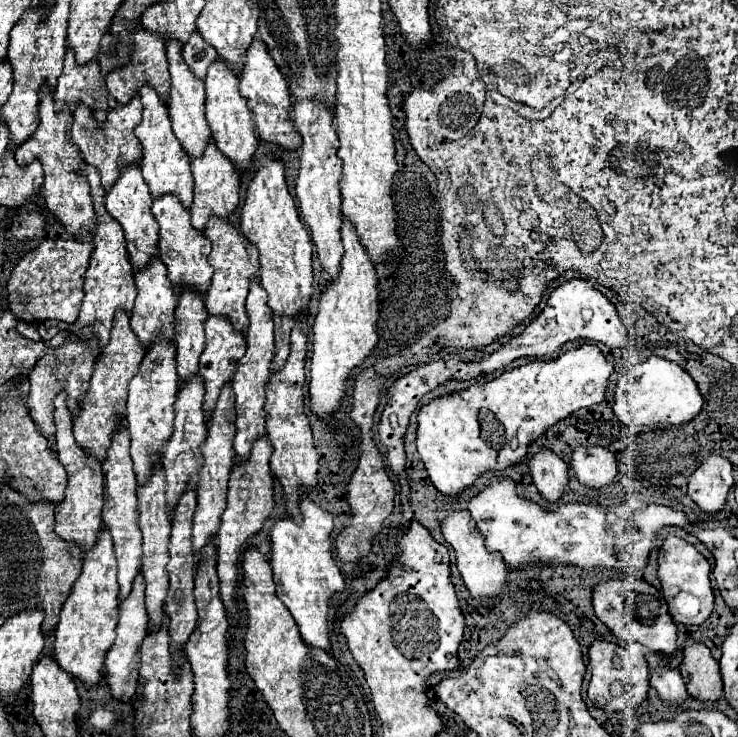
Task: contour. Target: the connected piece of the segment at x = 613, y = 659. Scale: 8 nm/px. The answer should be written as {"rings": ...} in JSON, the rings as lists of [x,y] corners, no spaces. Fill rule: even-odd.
{"rings":[[[593,640],[587,658],[591,664],[591,684],[589,684],[589,700],[597,702],[597,698],[605,698],[605,708],[611,712],[615,710],[629,710],[637,708],[645,698],[649,690],[649,666],[645,656],[635,644],[629,644],[629,648],[605,642],[605,640]]]}

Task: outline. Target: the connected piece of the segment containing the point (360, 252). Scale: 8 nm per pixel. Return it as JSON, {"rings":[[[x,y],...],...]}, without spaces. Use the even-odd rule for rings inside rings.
{"rings":[[[345,216],[341,224],[341,240],[345,246],[345,254],[339,264],[339,274],[321,290],[319,312],[313,324],[309,394],[313,412],[317,416],[323,416],[325,420],[331,420],[335,408],[339,408],[351,370],[359,366],[377,344],[375,322],[379,318],[379,308],[377,308],[375,264],[367,254],[367,248],[361,244],[353,224],[349,224]]]}

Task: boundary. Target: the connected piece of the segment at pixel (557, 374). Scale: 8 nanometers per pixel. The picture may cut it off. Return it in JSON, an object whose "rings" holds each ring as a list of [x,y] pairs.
{"rings":[[[581,344],[565,350],[553,360],[531,360],[507,370],[485,384],[473,384],[429,404],[417,414],[417,452],[435,488],[457,496],[487,470],[505,470],[527,454],[527,444],[539,438],[549,426],[567,418],[579,408],[593,406],[605,398],[613,366],[595,344]]]}

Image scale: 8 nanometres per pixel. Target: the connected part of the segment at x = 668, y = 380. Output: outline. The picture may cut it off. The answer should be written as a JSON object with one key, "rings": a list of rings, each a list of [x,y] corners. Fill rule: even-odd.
{"rings":[[[649,356],[645,362],[623,372],[617,380],[613,400],[615,400],[613,412],[627,426],[685,424],[691,418],[695,418],[695,414],[699,414],[703,406],[703,398],[693,378],[679,364],[661,356]]]}

